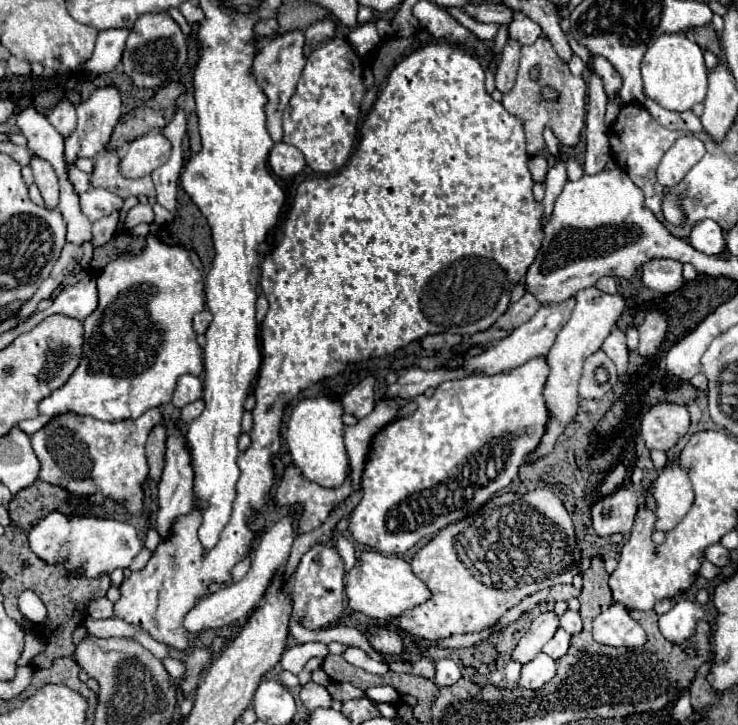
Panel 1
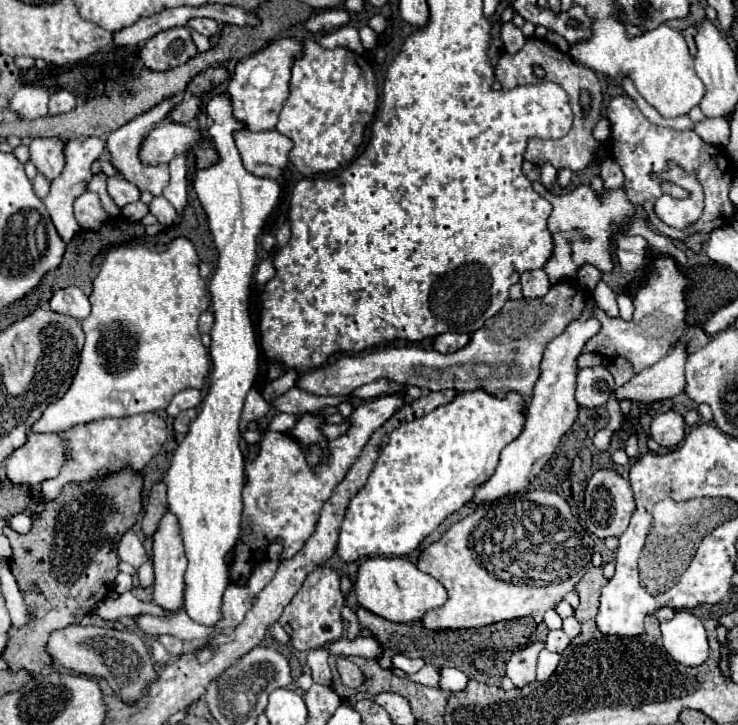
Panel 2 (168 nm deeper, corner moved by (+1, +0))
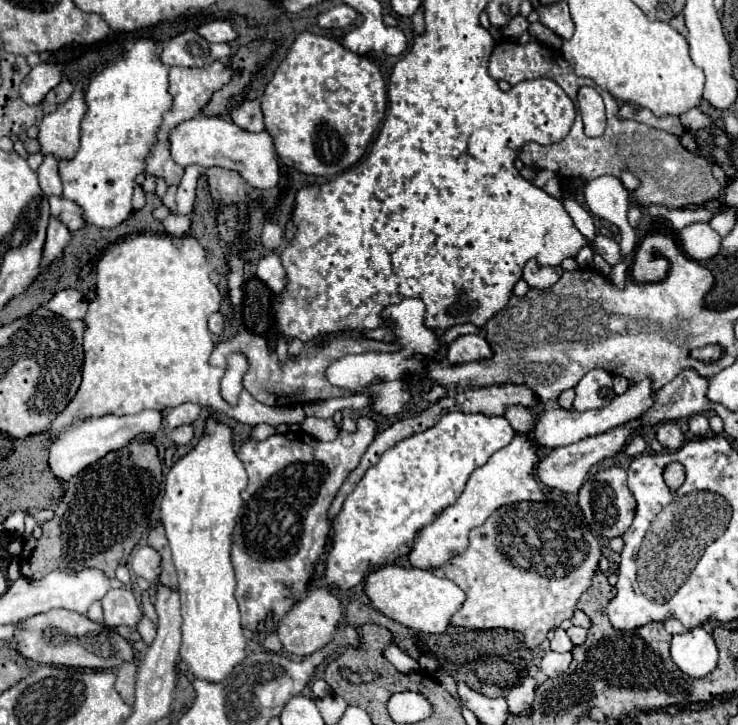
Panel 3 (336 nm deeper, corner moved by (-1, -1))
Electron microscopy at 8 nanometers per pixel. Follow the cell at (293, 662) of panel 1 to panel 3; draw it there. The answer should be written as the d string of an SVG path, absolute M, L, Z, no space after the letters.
M388 645L384 649L384 657L400 671L400 673L414 673L418 671L418 661L414 661L412 657L408 657L406 653L402 653L398 647Z

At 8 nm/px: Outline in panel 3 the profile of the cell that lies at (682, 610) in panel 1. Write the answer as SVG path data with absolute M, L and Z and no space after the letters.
M704 627L672 635L672 661L690 677L706 677L718 663L718 649Z

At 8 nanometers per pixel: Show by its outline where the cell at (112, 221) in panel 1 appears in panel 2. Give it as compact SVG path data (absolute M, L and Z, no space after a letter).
M110 178L110 196L114 202L118 202L118 206L126 206L140 200L140 190L124 178Z

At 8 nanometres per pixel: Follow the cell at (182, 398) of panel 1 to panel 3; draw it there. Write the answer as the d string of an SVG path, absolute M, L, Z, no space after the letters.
M182 403L182 405L178 405L178 407L174 407L174 409L168 411L166 421L168 421L170 429L174 429L178 425L192 423L200 415L200 411L202 411L202 407L198 403Z

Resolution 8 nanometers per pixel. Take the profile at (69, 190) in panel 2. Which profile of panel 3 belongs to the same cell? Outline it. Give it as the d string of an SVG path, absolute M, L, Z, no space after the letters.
M52 217L50 225L48 225L48 233L46 233L46 247L44 247L44 257L42 263L48 265L52 263L68 245L72 231L68 231L68 227L64 227L64 223L60 223L60 219Z

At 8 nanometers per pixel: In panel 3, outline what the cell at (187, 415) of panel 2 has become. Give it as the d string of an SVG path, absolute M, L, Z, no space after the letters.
M180 425L180 427L172 429L170 437L172 437L172 441L176 445L188 445L192 441L192 437L194 437L194 427L192 425Z

